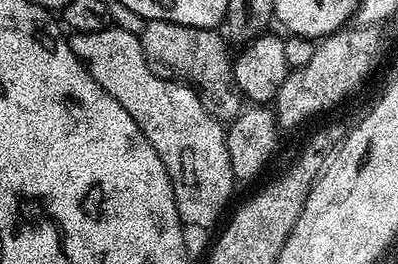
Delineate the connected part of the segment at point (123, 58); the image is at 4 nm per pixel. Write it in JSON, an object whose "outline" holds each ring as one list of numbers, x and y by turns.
{"outline":[[108,28,92,34,72,33,69,41,73,52,87,67,93,80,97,80,97,84,101,84,101,88,105,88,105,92,109,92,109,96,113,96,113,100,117,100,117,104,121,104,121,108,125,108,125,112,133,116,140,134,147,137,149,144,153,144,157,156,161,156,161,164,165,172,169,172,179,219,188,226,214,227,214,222,219,217,220,219,224,217,223,209,226,208,235,186,237,187,235,173,229,164,224,123,214,118,203,107,201,100,197,100,190,86,170,82,152,72,143,55,138,34,130,34,118,28]]}

